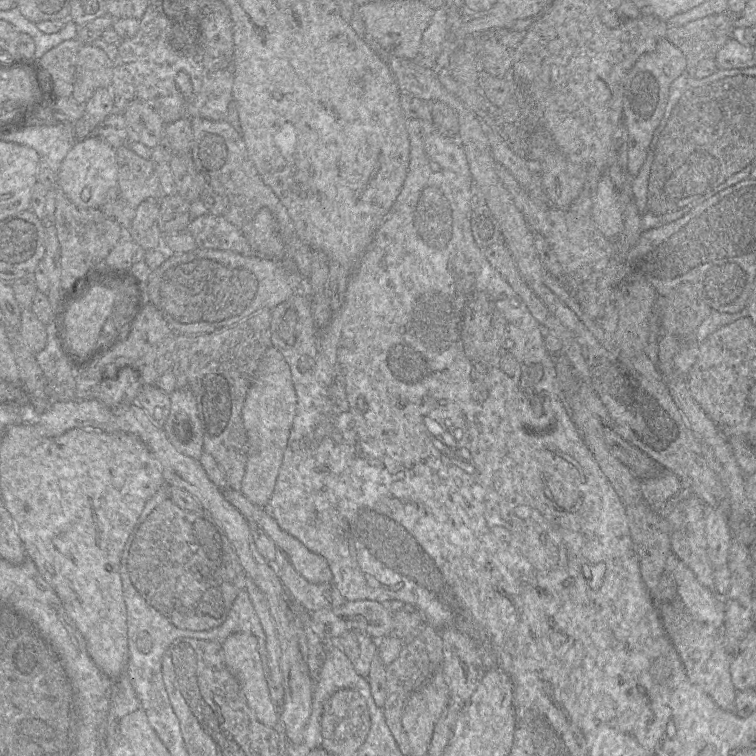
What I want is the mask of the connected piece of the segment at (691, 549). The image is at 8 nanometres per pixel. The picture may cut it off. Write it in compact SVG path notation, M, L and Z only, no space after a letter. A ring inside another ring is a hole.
M683 487L671 498L662 513L669 525L671 552L689 568L698 582L704 587L714 591L714 568L707 556L707 543L705 537L705 517L708 514L706 505L689 487Z

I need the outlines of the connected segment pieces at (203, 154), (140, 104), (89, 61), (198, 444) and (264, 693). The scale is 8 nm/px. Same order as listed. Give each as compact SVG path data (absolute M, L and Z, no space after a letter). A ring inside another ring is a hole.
M192 117L193 140L190 154L198 176L200 200L210 214L221 216L240 230L250 223L261 208L268 208L279 225L284 240L295 235L294 224L285 206L267 186L249 158L242 135L226 120L213 121Z
M144 100L128 103L124 118L130 131L130 139L136 139L150 149L155 148L165 133L166 124Z
M93 45L81 46L77 55L72 98L85 104L100 88L112 84L113 62L106 53Z
M177 388L170 401L164 431L179 452L200 461L204 446L196 399L190 388Z
M238 632L229 635L221 645L226 667L240 684L249 708L259 722L269 728L275 728L279 722L279 708L270 697L268 683L258 651L257 638L248 632Z

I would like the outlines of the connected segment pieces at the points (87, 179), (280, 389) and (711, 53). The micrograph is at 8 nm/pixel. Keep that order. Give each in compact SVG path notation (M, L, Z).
M97 136L77 140L61 163L57 186L79 208L99 208L116 193L118 164L115 147Z
M271 345L266 349L259 362L254 380L248 390L242 409L243 423L248 437L248 455L240 491L250 502L259 507L265 508L273 494L290 436L295 411L296 392L292 382L290 367L277 348Z
M725 12L682 27L668 28L665 38L684 54L687 61L685 73L692 76L702 60L714 59L722 46L737 35L739 32L734 29L731 15Z

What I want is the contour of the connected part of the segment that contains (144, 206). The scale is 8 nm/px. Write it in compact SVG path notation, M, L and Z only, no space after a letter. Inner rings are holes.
M159 200L143 201L129 229L133 240L145 251L161 248L163 235L159 228Z

